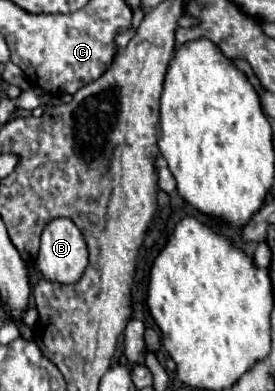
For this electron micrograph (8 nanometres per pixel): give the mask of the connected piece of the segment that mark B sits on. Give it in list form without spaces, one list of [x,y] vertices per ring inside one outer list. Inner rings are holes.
[[[71,218],[51,220],[41,234],[37,268],[47,280],[75,284],[87,268],[87,246]]]

